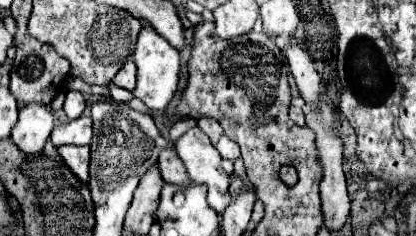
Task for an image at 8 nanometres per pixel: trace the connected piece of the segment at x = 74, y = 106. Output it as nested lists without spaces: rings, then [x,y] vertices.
[[[69,91],[65,95],[65,105],[63,105],[63,111],[67,113],[67,117],[69,119],[77,119],[77,117],[81,117],[83,109],[85,109],[85,97],[83,97],[83,93]]]

